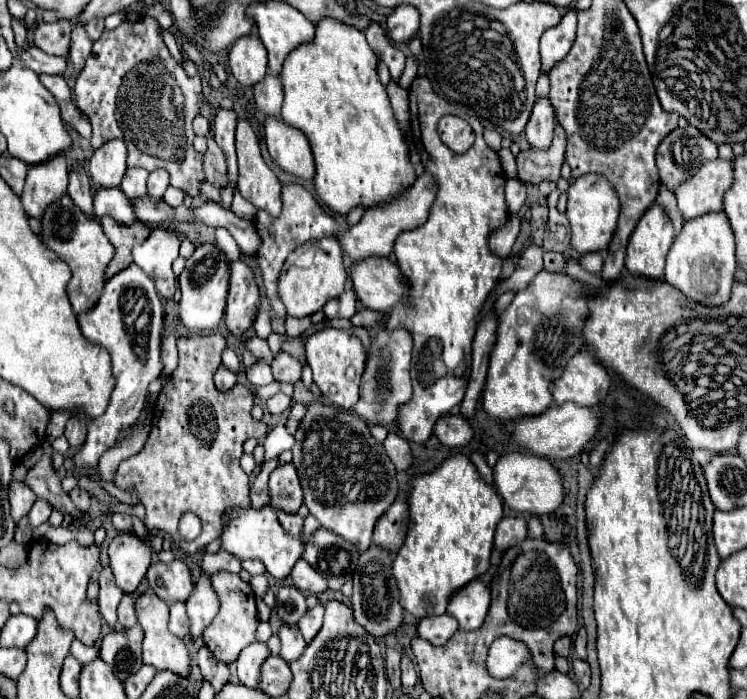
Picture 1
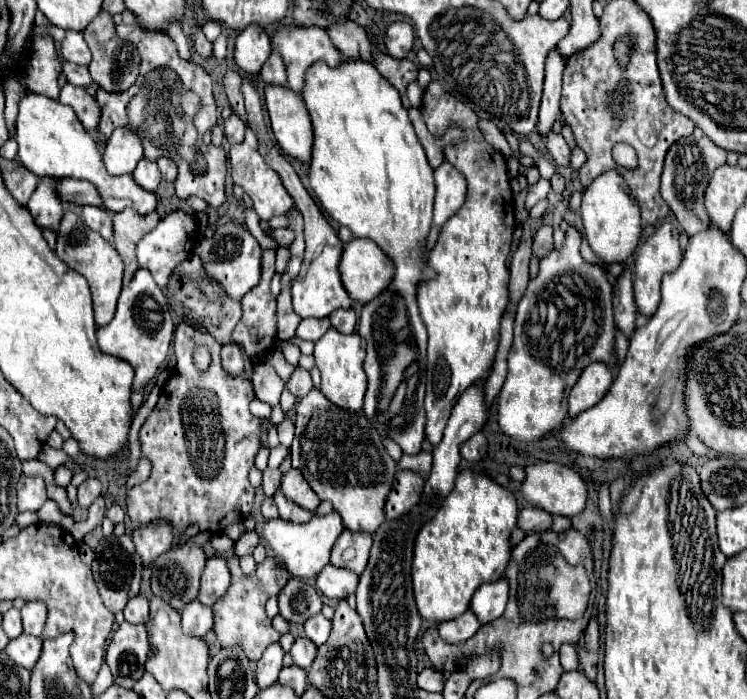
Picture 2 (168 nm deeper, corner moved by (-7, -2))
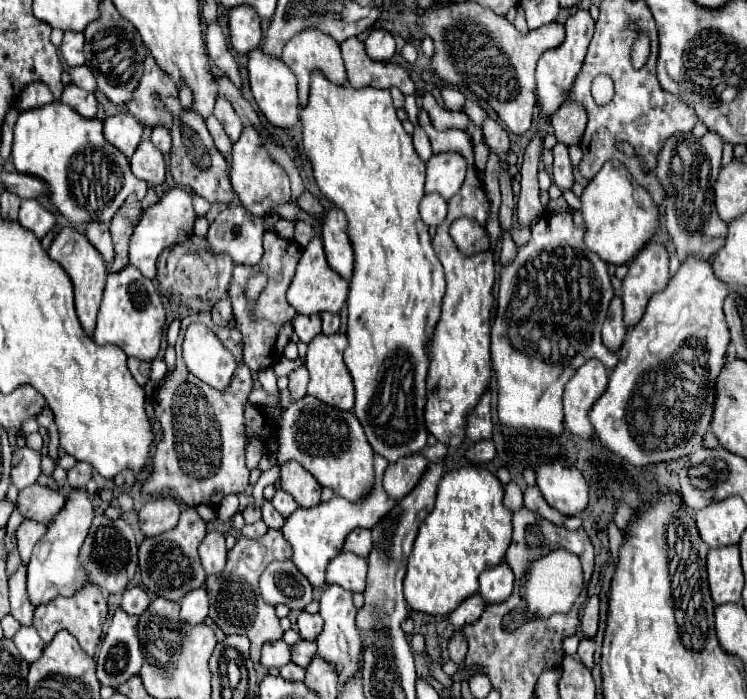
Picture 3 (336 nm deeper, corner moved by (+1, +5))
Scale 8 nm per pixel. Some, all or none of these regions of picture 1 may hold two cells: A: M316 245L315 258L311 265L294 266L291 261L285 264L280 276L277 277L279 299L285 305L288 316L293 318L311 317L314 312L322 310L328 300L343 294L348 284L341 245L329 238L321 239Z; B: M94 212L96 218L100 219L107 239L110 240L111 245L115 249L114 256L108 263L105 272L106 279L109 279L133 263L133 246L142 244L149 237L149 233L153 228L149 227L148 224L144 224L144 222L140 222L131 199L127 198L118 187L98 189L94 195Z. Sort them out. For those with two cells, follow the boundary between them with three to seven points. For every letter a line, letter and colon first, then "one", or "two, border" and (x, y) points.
A: one
B: two, border (99, 218), (110, 216), (126, 225), (140, 222)

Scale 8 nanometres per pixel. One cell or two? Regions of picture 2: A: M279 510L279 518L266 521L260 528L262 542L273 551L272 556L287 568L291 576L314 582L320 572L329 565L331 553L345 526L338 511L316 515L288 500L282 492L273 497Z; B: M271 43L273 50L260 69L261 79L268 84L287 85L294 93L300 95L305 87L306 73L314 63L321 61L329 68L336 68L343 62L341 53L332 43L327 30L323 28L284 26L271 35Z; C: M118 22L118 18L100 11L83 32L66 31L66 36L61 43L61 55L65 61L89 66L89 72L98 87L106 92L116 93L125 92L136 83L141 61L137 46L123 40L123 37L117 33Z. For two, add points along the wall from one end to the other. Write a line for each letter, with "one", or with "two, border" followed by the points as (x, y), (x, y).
A: two, border (313, 514), (303, 522), (289, 521), (279, 517)
B: two, border (273, 47), (277, 50), (285, 66), (287, 84)
C: two, border (83, 32), (82, 35), (91, 56), (89, 65)

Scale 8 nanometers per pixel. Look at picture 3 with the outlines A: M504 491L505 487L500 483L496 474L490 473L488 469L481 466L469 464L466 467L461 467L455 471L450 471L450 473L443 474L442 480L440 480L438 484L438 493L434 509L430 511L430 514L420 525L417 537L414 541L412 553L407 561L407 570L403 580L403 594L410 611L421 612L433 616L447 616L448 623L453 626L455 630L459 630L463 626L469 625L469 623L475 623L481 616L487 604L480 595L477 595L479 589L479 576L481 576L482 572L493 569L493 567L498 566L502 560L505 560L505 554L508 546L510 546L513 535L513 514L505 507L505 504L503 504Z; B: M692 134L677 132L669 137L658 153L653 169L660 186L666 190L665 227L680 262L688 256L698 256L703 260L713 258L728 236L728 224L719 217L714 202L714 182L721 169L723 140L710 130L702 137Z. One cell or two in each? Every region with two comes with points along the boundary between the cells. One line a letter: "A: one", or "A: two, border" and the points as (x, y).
A: two, border (476, 594), (471, 594), (462, 600), (446, 615)
B: one

